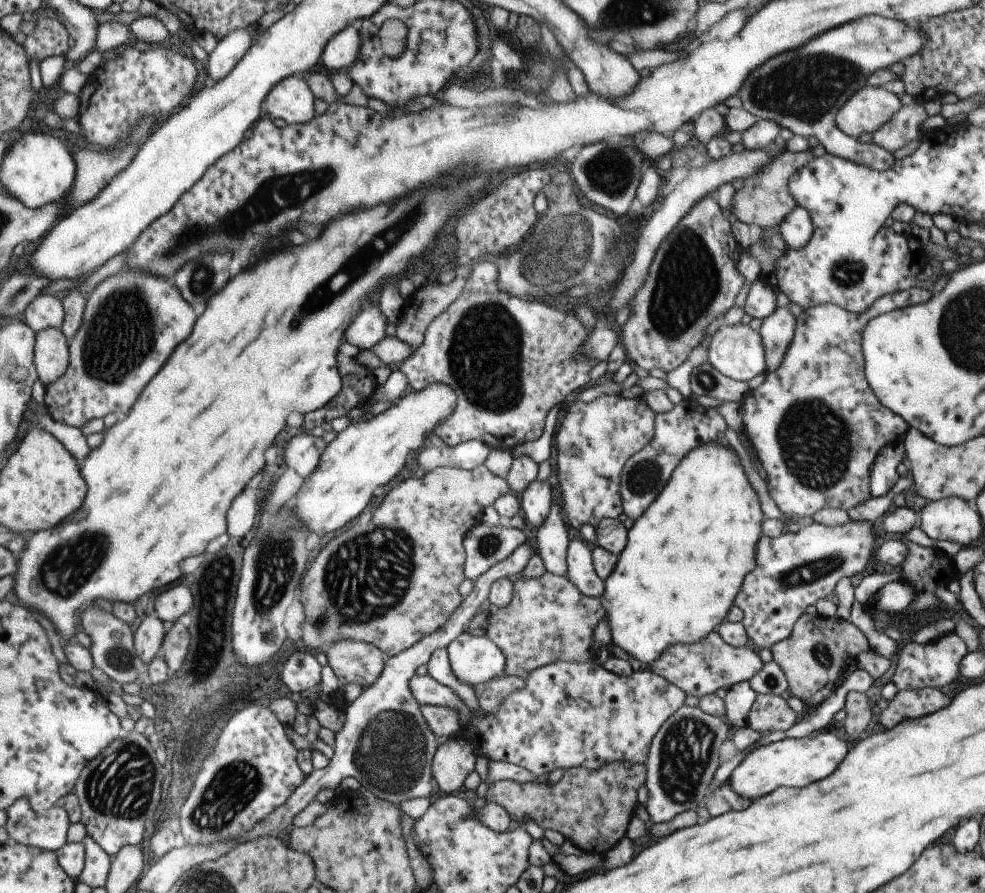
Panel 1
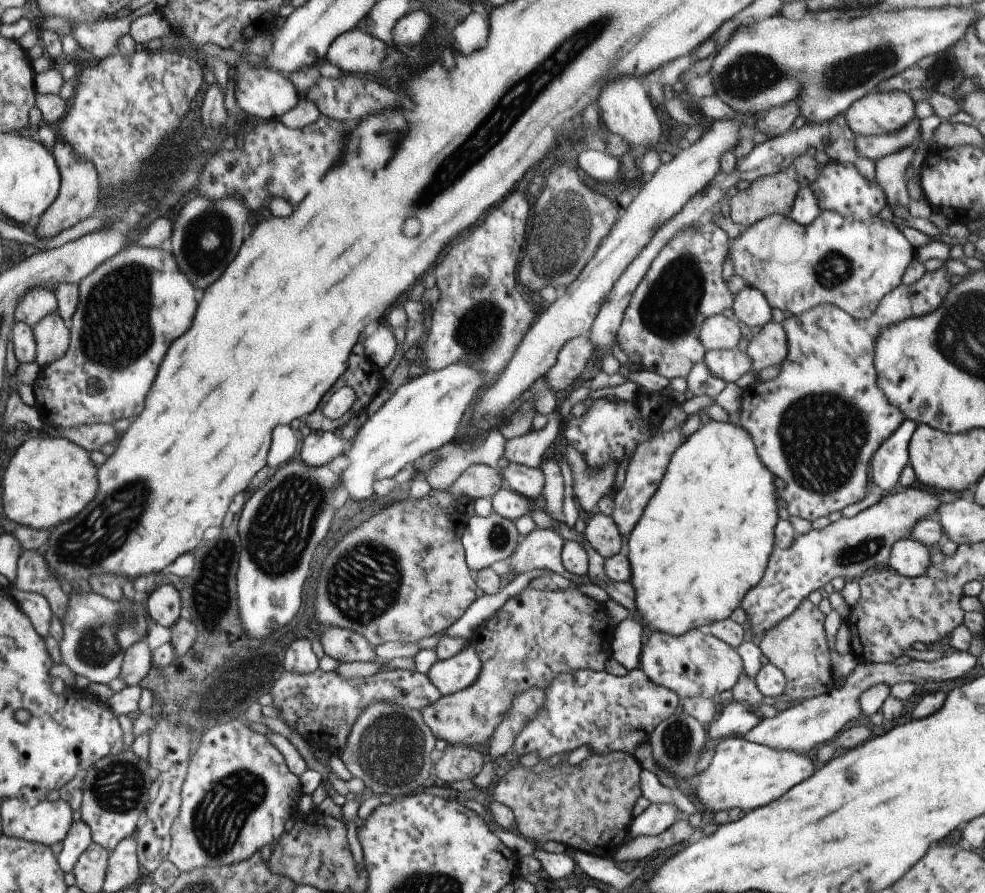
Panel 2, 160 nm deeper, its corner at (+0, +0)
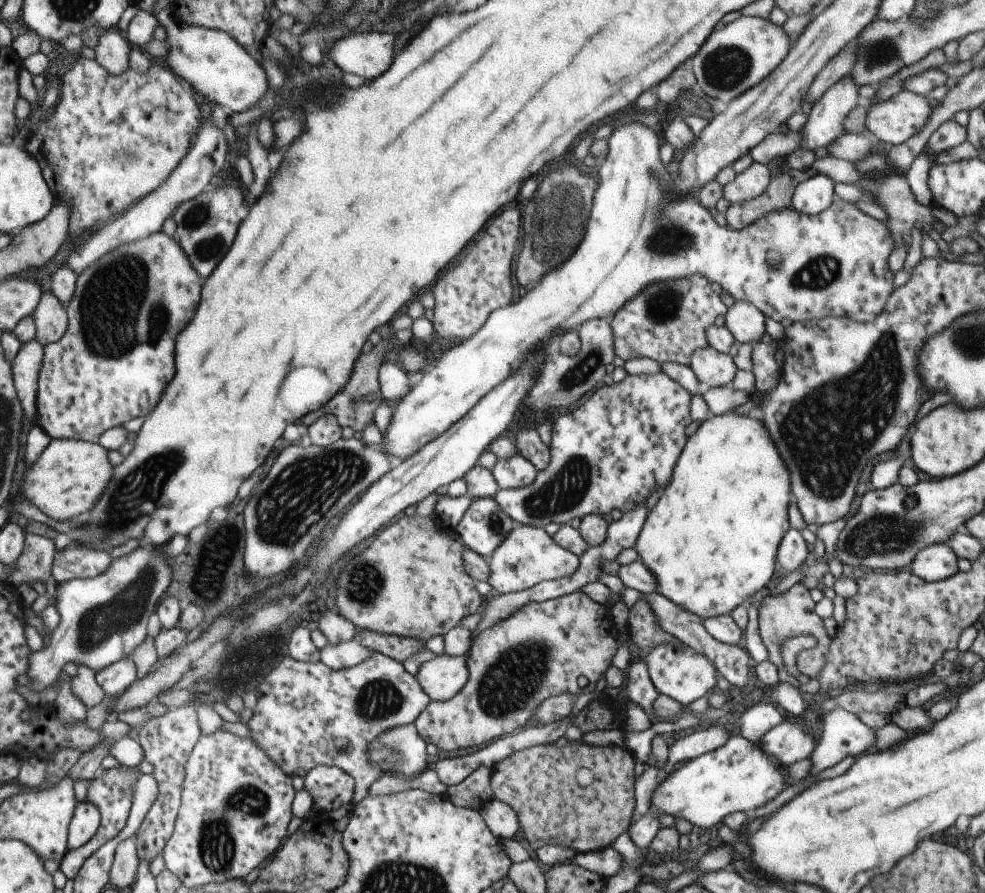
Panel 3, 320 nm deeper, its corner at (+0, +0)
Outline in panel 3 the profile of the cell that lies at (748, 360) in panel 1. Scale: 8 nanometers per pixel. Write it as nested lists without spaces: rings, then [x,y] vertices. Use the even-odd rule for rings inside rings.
[[[711,346],[695,350],[688,366],[697,382],[710,388],[730,385],[737,371],[731,356],[721,354]]]

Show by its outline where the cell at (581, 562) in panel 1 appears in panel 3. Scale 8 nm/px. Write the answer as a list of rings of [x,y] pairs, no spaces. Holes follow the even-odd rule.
[[[516,524],[505,540],[487,558],[487,584],[493,594],[515,593],[532,588],[542,581],[571,576],[579,568],[579,557],[552,543],[551,536],[542,527]]]

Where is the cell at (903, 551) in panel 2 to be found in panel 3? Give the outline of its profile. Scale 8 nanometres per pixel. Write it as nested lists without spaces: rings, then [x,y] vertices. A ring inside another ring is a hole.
[[[936,543],[919,550],[907,567],[913,576],[923,581],[936,582],[958,572],[956,560],[957,556],[945,544]]]

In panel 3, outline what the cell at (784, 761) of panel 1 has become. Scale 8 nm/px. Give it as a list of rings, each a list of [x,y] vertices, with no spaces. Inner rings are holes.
[[[729,735],[725,744],[702,756],[681,764],[669,772],[651,794],[655,817],[669,814],[673,819],[683,818],[699,828],[712,828],[725,816],[735,812],[749,813],[771,801],[785,784],[783,766],[771,764],[759,746],[739,735]]]

